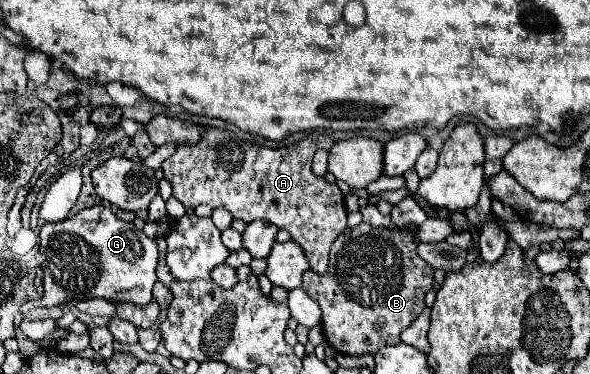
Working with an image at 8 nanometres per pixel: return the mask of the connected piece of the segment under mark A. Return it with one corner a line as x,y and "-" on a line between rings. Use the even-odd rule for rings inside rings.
206,127
202,131
200,143
178,145
176,153
162,163
162,171
164,177
174,185
174,197
184,207
198,207
200,203
206,203
212,209
224,207
234,215
234,219
242,219
246,223
262,219
276,225
278,229
286,229
292,235
292,239
306,251
312,271
326,273
330,247
336,241
336,237
346,229
346,209
340,189
334,183
328,183
324,177
316,177
310,165
316,149
330,149
332,143
334,141
328,135
314,133
312,137
306,137
290,147
270,149
254,143
228,143
228,131

